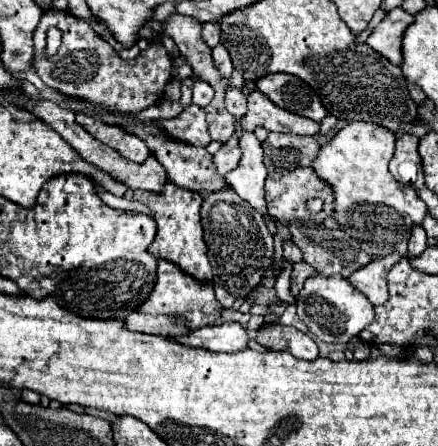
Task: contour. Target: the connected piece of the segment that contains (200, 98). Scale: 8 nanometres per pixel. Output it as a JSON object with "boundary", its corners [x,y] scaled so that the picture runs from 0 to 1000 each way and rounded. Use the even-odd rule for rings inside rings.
{"boundary":[[[445,184],[441,193],[441,233],[450,238],[473,238],[486,220],[486,197],[473,184]]]}

